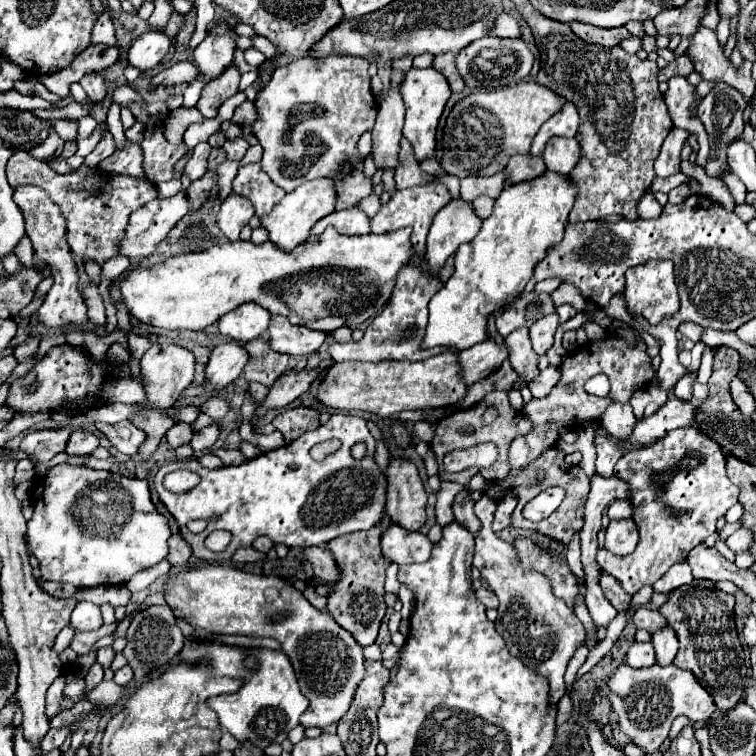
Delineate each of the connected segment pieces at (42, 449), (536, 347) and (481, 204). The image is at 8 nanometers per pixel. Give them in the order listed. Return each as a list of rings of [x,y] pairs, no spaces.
[[[40,430],[40,432],[28,432],[22,442],[20,450],[26,452],[36,464],[46,464],[52,460],[54,454],[62,452],[68,436],[72,430]]]
[[[546,314],[544,318],[538,318],[532,328],[530,328],[530,340],[532,340],[532,350],[536,354],[544,354],[552,346],[554,332],[558,328],[558,314]]]
[[[476,198],[472,204],[474,204],[476,214],[478,214],[482,220],[488,218],[488,216],[492,214],[492,210],[494,210],[494,200],[492,200],[492,198]]]

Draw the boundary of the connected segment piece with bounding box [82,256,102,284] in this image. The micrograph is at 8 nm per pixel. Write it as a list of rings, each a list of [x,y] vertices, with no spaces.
[[[82,258],[82,262],[85,266],[85,272],[88,275],[89,279],[94,281],[97,284],[100,284],[102,278],[100,278],[100,274],[102,274],[102,268],[97,264],[94,264],[90,258]]]

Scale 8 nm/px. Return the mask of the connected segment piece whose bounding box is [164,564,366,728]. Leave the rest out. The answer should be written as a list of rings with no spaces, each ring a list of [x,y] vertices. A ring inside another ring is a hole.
[[[208,564],[202,568],[184,570],[164,584],[166,604],[176,610],[178,616],[186,618],[194,628],[204,628],[210,634],[240,634],[252,638],[274,638],[280,642],[280,650],[290,658],[294,672],[300,682],[302,694],[310,700],[308,710],[300,716],[300,724],[304,728],[318,726],[326,728],[336,724],[350,708],[354,694],[360,682],[366,676],[366,658],[362,654],[362,646],[352,638],[348,630],[336,624],[336,620],[328,612],[320,612],[314,608],[302,592],[298,592],[290,582],[280,576],[262,576],[238,570],[234,566],[224,564]]]

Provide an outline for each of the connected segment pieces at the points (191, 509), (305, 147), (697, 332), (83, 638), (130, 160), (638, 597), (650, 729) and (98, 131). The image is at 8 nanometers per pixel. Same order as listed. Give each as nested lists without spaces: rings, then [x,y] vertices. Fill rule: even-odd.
[[[332,414],[330,420],[326,424],[322,424],[322,426],[318,426],[316,430],[304,432],[294,442],[290,442],[286,446],[280,446],[276,450],[264,452],[258,458],[246,460],[240,466],[224,466],[224,468],[218,468],[218,470],[206,470],[206,468],[202,468],[198,464],[198,460],[178,460],[178,462],[170,462],[170,464],[166,464],[166,466],[162,466],[158,470],[158,474],[154,478],[154,486],[158,490],[160,500],[166,504],[166,508],[170,510],[170,514],[178,520],[180,532],[186,538],[186,542],[190,544],[192,554],[198,556],[198,558],[202,558],[202,560],[206,560],[206,562],[220,562],[220,560],[230,560],[232,554],[240,546],[252,546],[252,542],[258,536],[262,536],[262,534],[264,536],[270,536],[276,544],[286,544],[288,548],[306,548],[306,546],[326,544],[332,538],[338,538],[342,534],[350,534],[350,532],[358,532],[358,530],[370,530],[370,528],[378,526],[382,522],[382,518],[384,518],[388,482],[386,482],[384,472],[378,468],[378,464],[374,460],[374,454],[376,454],[376,440],[370,434],[364,418],[358,418],[358,416],[352,416],[352,414]],[[332,438],[338,438],[342,442],[340,450],[336,450],[334,454],[326,456],[322,462],[316,462],[310,456],[310,448],[316,446],[316,444],[320,444],[320,442],[332,440]],[[358,440],[364,440],[368,444],[368,456],[362,462],[356,462],[352,458],[352,454],[350,454],[350,448]],[[176,468],[178,470],[194,470],[194,472],[200,472],[202,474],[200,484],[196,488],[188,490],[188,492],[182,492],[182,494],[174,494],[174,492],[166,490],[164,484],[162,484],[164,482],[164,476],[168,472],[176,470]],[[214,514],[218,516],[218,520],[216,522],[210,522],[204,532],[192,534],[188,530],[186,524],[190,520],[198,520],[198,518],[210,520],[210,516],[214,516]],[[212,530],[228,530],[232,534],[230,546],[224,552],[220,552],[220,554],[210,552],[204,546],[204,538]]]
[[[300,58],[286,66],[280,66],[272,80],[258,92],[254,106],[258,118],[252,122],[252,134],[258,138],[262,146],[262,170],[270,176],[270,180],[286,190],[298,188],[306,180],[314,180],[320,176],[332,176],[338,184],[338,202],[336,210],[352,208],[358,200],[370,196],[372,182],[364,178],[362,174],[362,158],[356,150],[358,138],[374,126],[376,120],[376,98],[370,88],[370,74],[368,74],[370,62],[366,58],[324,58],[322,62],[316,62],[312,58]],[[344,160],[350,160],[358,166],[356,172],[348,176],[340,176],[340,164]]]
[[[682,322],[682,324],[678,326],[678,332],[680,332],[682,336],[690,338],[692,342],[698,342],[700,336],[702,336],[702,332],[704,332],[704,328],[702,328],[700,324],[694,324],[694,322]]]
[[[114,622],[114,624],[102,626],[100,630],[94,630],[94,632],[76,632],[76,634],[74,634],[74,640],[72,640],[72,648],[76,650],[76,654],[78,654],[78,656],[88,654],[88,652],[92,652],[94,644],[96,644],[102,636],[112,634],[112,632],[116,630],[116,626],[118,626],[118,624]]]
[[[124,142],[122,148],[116,148],[116,152],[106,158],[104,162],[100,162],[100,172],[102,174],[110,174],[110,172],[116,172],[116,174],[130,174],[130,176],[144,176],[144,170],[142,170],[142,150],[140,150],[140,144],[134,144],[134,142]]]
[[[646,586],[646,588],[644,588],[644,590],[640,590],[640,592],[636,592],[636,594],[632,596],[630,610],[632,608],[636,608],[636,606],[644,606],[644,604],[648,604],[648,602],[650,602],[650,598],[652,598],[652,594],[654,594],[654,590],[652,590],[650,586]]]
[[[620,664],[618,670],[610,676],[610,704],[618,714],[620,730],[644,752],[656,752],[660,744],[668,738],[670,724],[676,716],[686,716],[692,722],[704,722],[714,710],[716,704],[712,696],[700,686],[692,672],[682,670],[674,664],[670,666],[650,666],[650,668],[630,668]]]
[[[98,124],[96,128],[94,128],[94,132],[86,138],[86,140],[80,140],[78,142],[78,152],[76,152],[76,156],[82,156],[82,158],[86,158],[92,150],[94,150],[94,146],[98,144],[98,140],[102,138],[102,130],[106,128],[106,124]]]

